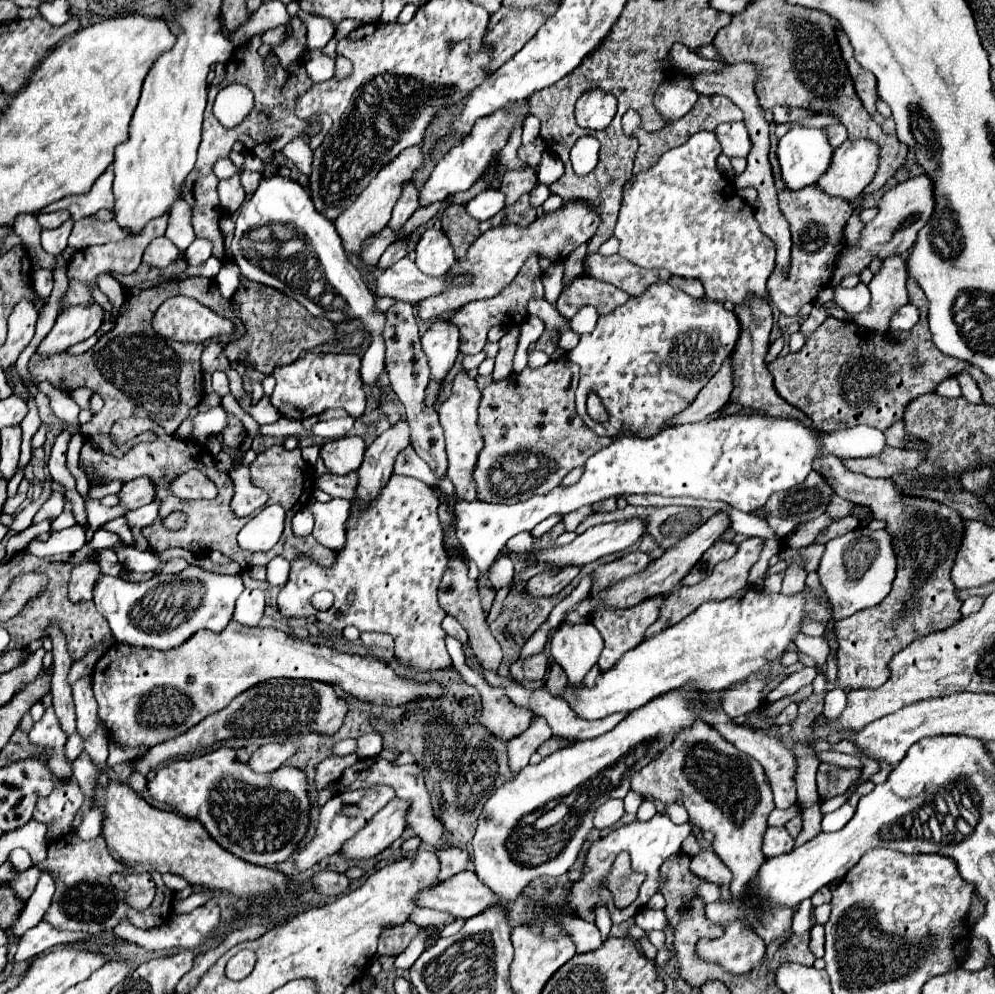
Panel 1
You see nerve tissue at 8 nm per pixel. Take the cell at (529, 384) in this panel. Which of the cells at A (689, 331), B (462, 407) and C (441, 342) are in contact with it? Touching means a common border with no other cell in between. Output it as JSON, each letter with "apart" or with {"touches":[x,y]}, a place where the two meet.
{"A":{"touches":[575,403]},"B":{"touches":[482,447]},"C":"apart"}

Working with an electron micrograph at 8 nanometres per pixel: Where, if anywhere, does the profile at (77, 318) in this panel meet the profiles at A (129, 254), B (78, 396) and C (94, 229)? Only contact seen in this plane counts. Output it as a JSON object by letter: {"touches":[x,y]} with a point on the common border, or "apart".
{"A":{"touches":[76,305]},"B":"apart","C":"apart"}

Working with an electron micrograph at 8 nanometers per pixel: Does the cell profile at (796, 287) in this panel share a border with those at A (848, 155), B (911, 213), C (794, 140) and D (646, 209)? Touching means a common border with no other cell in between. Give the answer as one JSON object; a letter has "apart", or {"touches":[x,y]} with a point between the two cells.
{"A":{"touches":[832,194]},"B":{"touches":[837,264]},"C":{"touches":[801,188]},"D":{"touches":[766,283]}}

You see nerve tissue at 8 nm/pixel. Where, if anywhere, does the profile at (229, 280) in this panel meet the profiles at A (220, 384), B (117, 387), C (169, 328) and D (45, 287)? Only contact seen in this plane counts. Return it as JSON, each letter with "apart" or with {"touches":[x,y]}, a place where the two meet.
{"A":"apart","B":{"touches":[220,291]},"C":"apart","D":"apart"}

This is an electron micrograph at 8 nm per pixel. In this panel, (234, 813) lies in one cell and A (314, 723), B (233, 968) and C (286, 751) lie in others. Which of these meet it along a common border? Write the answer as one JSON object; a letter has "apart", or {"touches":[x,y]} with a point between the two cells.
{"A":{"touches":[177,759]},"B":"apart","C":{"touches":[263,773]}}

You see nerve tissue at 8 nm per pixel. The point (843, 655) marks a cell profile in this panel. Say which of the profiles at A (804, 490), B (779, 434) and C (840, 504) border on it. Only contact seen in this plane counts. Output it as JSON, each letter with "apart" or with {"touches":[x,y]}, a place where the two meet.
{"A":{"touches":[825,478]},"B":{"touches":[824,455]},"C":{"touches":[844,498]}}

